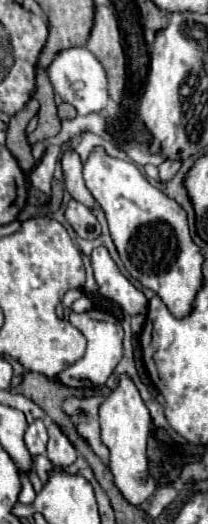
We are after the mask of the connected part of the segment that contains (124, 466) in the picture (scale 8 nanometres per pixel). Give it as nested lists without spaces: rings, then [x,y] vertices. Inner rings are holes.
[[[121,375],[119,387],[105,399],[99,409],[99,425],[101,425],[101,439],[111,451],[109,469],[115,477],[115,485],[123,493],[123,497],[131,503],[141,507],[153,493],[155,493],[155,479],[149,473],[149,457],[147,457],[147,439],[151,431],[151,415],[139,397],[137,387],[127,375]]]

